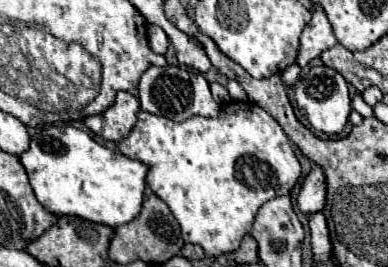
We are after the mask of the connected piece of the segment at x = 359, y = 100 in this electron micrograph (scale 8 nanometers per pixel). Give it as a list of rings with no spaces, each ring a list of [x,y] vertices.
[[[356,94],[356,96],[352,98],[352,108],[354,108],[358,114],[362,114],[364,118],[370,118],[370,116],[372,116],[372,108],[364,102],[362,94]]]

